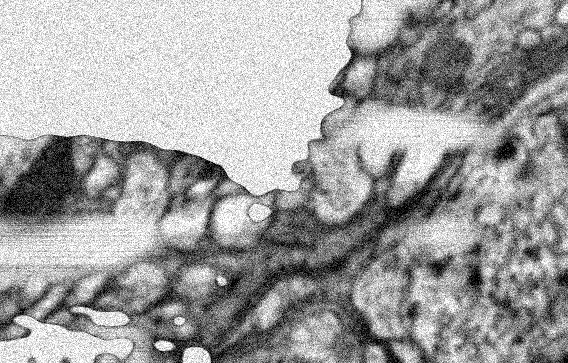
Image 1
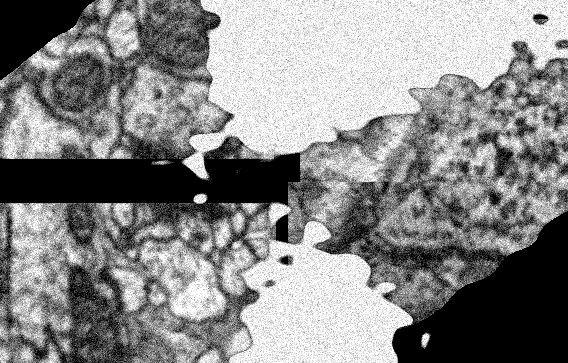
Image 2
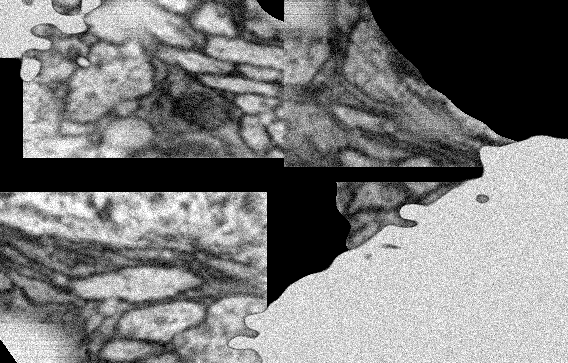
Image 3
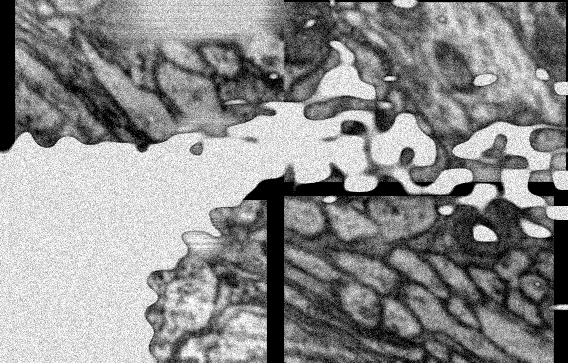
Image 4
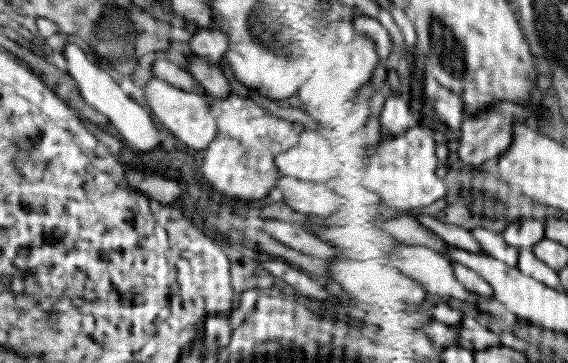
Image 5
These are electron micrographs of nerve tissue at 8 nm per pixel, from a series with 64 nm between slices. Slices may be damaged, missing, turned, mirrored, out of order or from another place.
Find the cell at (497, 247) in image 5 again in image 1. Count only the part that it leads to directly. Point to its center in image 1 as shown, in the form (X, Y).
(33, 288)

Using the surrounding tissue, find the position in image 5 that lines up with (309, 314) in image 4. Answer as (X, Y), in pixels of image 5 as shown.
(318, 302)

